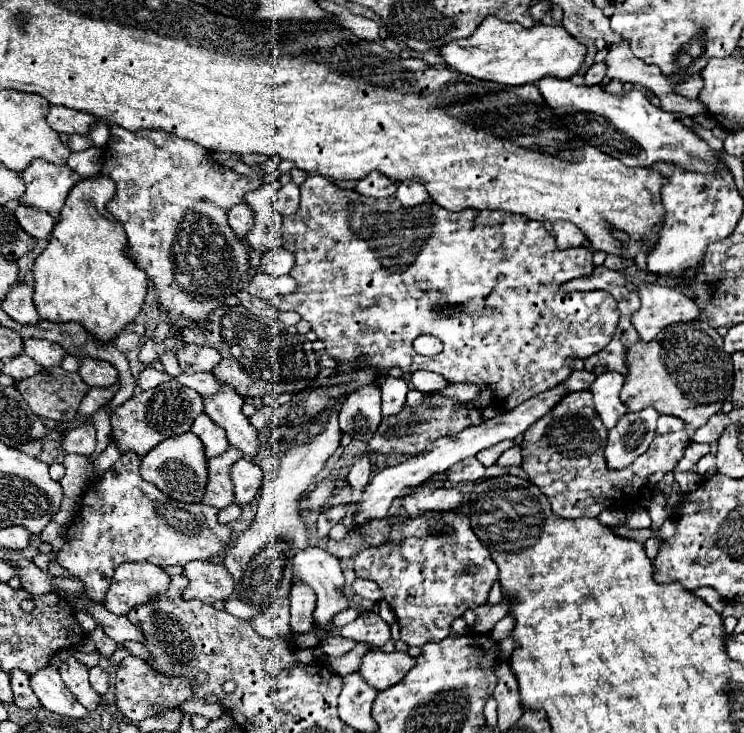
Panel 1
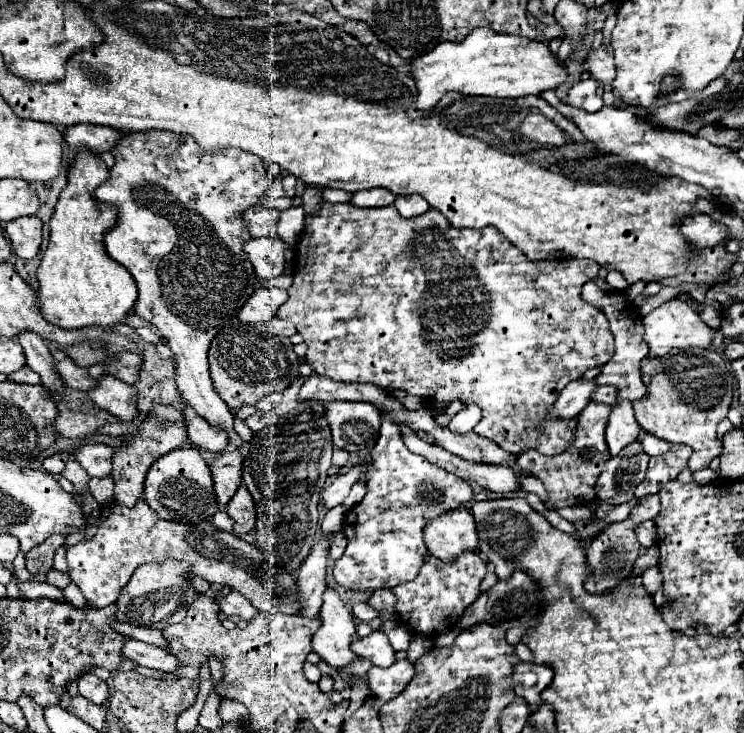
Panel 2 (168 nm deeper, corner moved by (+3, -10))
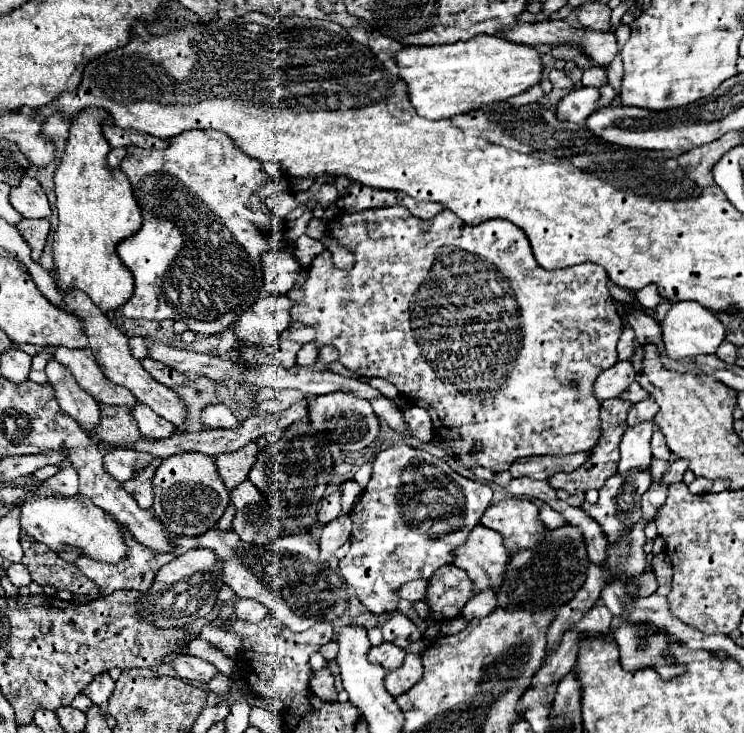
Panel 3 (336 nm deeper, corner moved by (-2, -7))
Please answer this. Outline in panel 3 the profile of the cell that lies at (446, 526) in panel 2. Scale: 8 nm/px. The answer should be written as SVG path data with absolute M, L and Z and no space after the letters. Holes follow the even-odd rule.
M477 525L463 547L455 551L455 565L467 571L475 583L475 593L493 589L499 593L503 585L503 571L511 561L509 551L503 547L503 537L483 525Z

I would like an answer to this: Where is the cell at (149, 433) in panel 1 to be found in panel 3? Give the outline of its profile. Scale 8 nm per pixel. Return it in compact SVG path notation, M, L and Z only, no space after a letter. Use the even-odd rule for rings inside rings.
M157 457L149 467L145 467L143 471L139 471L135 479L123 483L123 489L125 489L125 491L137 501L137 505L143 507L143 509L151 509L151 505L153 505L153 487L151 487L151 481L153 481L153 475L155 475L155 471L157 471L159 461L161 461L161 459Z

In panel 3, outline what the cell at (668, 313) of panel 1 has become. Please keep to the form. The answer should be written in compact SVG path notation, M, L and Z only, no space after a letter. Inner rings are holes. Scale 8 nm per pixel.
M695 301L673 303L667 317L661 321L661 329L663 329L665 351L667 351L669 359L675 359L675 361L681 361L685 357L711 355L717 351L717 347L725 339L725 327L717 319L717 315L713 315L709 309L705 309L703 305L699 305Z

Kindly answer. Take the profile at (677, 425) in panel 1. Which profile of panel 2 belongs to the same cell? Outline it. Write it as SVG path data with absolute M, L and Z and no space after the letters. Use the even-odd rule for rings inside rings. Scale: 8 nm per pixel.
M642 434L642 446L644 446L644 450L646 450L648 456L660 456L666 450L670 450L668 442L662 442L662 440L654 438L652 434Z

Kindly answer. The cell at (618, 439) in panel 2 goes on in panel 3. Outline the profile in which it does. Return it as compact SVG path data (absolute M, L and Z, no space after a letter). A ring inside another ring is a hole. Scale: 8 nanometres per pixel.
M641 423L637 427L627 427L621 441L621 461L619 473L627 471L647 471L651 467L651 435L653 423Z

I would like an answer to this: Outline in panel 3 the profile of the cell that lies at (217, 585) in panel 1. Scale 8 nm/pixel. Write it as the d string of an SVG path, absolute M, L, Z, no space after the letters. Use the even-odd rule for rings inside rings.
M237 599L233 603L233 609L235 609L235 617L241 621L263 621L269 615L267 607L251 599Z

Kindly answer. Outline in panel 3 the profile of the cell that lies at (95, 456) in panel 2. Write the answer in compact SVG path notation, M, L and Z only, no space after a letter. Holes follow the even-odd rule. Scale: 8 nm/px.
M109 449L103 457L103 469L119 483L125 483L127 479L133 479L143 467L151 465L153 459L155 455L133 449Z

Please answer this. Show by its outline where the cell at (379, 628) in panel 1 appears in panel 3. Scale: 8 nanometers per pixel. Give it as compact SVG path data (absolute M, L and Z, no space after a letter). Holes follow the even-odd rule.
M383 643L379 647L371 647L369 651L369 661L379 663L387 671L399 669L403 665L403 659L405 659L405 651L393 643Z

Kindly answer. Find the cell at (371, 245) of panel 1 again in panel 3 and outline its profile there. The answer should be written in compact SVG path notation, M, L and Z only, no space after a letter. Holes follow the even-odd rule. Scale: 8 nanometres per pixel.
M403 205L367 209L361 213L345 213L343 221L337 219L333 223L333 235L337 237L341 245L345 245L347 249L353 249L357 263L351 271L341 271L341 269L335 269L335 265L331 263L329 251L323 251L321 255L317 255L309 267L309 279L305 281L305 297L299 305L291 309L291 319L311 325L317 331L317 339L315 339L317 347L323 347L325 343L335 345L339 349L339 363L343 363L347 369L367 379L381 377L393 383L399 389L401 397L427 409L431 423L435 427L435 435L439 435L437 439L441 443L447 443L455 459L465 469L487 467L493 473L501 473L501 471L509 471L509 467L521 457L567 455L567 453L591 451L591 447L595 447L601 435L601 423L599 423L601 403L591 395L591 387L601 371L613 367L619 361L615 347L623 331L623 321L617 315L615 303L607 289L607 273L603 271L603 267L595 263L583 263L583 265L567 267L563 271L545 271L537 265L531 253L531 245L527 243L527 237L513 223L507 223L503 219L491 219L477 227L471 227L471 225L465 225L455 213L447 209L435 215L433 221L427 221L427 227L425 227L425 221L413 217ZM445 245L453 245L453 247L445 247ZM421 287L423 287L423 293L421 293ZM573 383L577 383L579 389L573 389ZM479 443L481 443L481 457L473 457L473 449Z

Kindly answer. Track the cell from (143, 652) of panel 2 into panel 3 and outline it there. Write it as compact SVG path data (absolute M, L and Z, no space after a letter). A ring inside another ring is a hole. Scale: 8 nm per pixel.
M177 655L171 665L181 679L197 681L203 685L209 683L219 673L213 663L207 663L207 661L197 659L197 657L187 657L187 655Z

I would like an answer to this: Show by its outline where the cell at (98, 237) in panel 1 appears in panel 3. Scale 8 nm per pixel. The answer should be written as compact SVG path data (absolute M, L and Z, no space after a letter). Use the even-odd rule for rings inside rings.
M87 107L87 111L79 111L79 115L73 117L69 139L63 151L63 157L55 171L55 193L57 193L57 213L59 213L59 225L53 239L53 253L55 253L55 271L57 271L57 283L63 287L63 291L81 289L91 297L91 301L103 311L117 309L127 303L127 299L133 295L133 275L123 265L123 261L117 255L117 245L135 235L139 227L143 225L143 215L139 205L133 199L133 191L129 185L129 179L123 175L123 171L113 169L107 163L107 153L111 151L107 139L103 137L101 125L109 119L107 111Z

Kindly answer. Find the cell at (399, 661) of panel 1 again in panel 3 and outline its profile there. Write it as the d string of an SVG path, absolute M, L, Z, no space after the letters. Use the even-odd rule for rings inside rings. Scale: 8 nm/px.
M407 653L403 667L387 673L387 677L385 677L385 689L387 689L393 697L399 697L399 695L403 695L405 691L409 691L413 685L417 685L419 679L421 679L421 675L423 675L421 655Z

